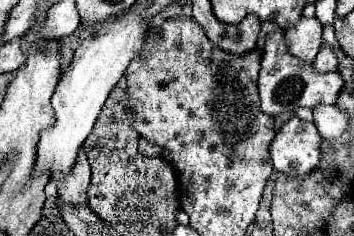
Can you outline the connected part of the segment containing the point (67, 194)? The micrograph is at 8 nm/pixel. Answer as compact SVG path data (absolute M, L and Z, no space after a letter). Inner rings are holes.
M80 149L70 175L60 179L58 183L58 195L66 205L80 207L88 203L88 193L86 193L88 185L90 185L90 163L86 159L86 153Z

